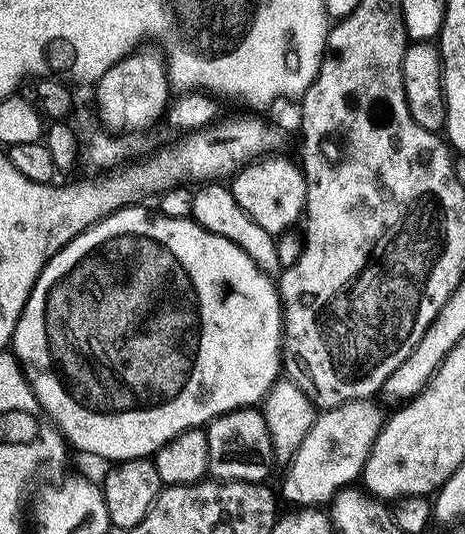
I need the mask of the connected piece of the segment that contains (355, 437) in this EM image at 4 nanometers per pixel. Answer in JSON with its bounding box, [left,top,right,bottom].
[281,399,385,506]

